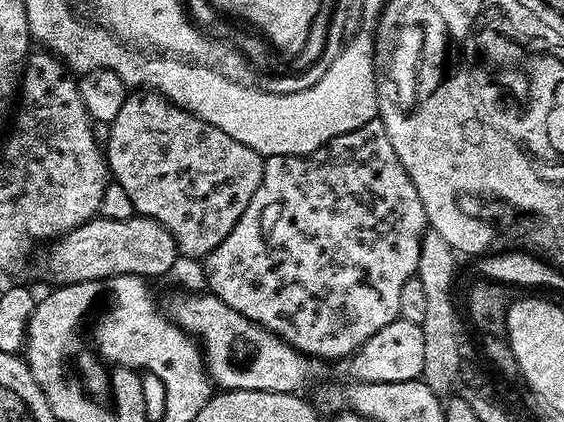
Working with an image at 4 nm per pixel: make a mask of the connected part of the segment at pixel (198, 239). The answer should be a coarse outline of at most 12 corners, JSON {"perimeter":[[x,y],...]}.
{"perimeter":[[155,91],[107,126],[111,180],[179,256],[238,223],[265,158]]}

